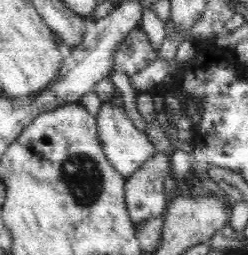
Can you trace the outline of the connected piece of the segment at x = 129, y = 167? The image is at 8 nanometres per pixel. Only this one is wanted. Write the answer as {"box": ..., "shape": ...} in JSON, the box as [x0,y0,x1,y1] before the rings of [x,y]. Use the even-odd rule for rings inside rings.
{"box":[97,88,156,178],"shape":[[[115,88],[116,94],[110,101],[102,103],[100,111],[97,115],[97,136],[103,145],[103,152],[107,161],[111,163],[113,168],[120,172],[125,178],[129,178],[141,166],[145,166],[145,162],[149,158],[153,158],[156,154],[156,148],[148,139],[146,133],[135,127],[135,124],[127,117],[125,109],[123,109],[123,100],[121,99],[121,91]]]}

